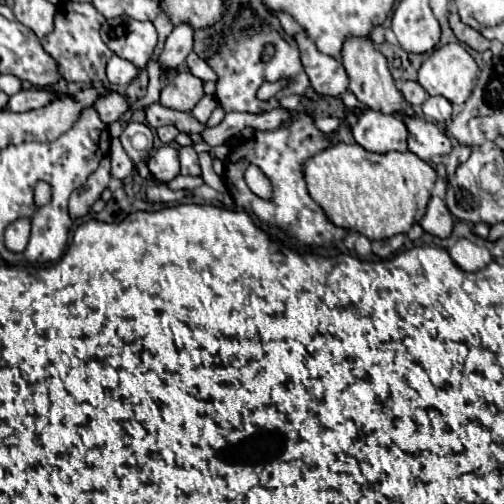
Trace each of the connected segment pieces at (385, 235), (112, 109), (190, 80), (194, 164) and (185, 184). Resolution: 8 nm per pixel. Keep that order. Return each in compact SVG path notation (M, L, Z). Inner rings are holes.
M336 143L306 159L304 181L310 197L322 207L330 223L346 231L360 233L370 241L384 241L398 233L408 233L410 227L416 223L418 213L424 213L436 181L436 173L426 161L422 161L410 151L404 153L392 151L386 155L378 155L378 153L368 153L358 143Z
M110 91L110 93L102 93L98 95L96 103L92 105L100 119L110 125L114 121L120 121L124 117L124 113L130 109L130 99L124 95L124 93L116 93L116 91Z
M178 71L170 83L164 85L160 93L160 105L176 111L192 111L202 95L202 81L190 75L190 71Z
M194 147L180 149L180 173L182 175L200 175L200 161Z
M178 177L176 181L172 181L172 183L168 183L172 189L188 189L188 191L192 191L192 189L196 189L196 187L200 187L204 181L202 181L202 177Z

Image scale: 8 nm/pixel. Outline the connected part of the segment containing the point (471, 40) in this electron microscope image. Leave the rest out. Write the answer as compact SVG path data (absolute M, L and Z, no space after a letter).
M454 11L454 13L450 13L450 27L452 27L452 31L454 31L454 35L458 37L458 41L462 41L462 43L466 43L466 45L470 45L472 49L476 49L478 53L484 53L486 49L490 49L490 41L488 39L484 39L478 31L474 31L472 27L468 27L468 25L464 25L462 21L460 21L460 17L458 17L458 13Z

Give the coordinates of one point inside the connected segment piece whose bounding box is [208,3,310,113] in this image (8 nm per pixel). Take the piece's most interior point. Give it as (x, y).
(237, 61)

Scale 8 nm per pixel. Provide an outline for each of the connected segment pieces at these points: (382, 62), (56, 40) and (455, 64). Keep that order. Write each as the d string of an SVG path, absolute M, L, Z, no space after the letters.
M350 37L344 41L342 53L340 53L340 63L344 65L350 85L348 89L358 97L362 105L366 105L372 111L382 111L382 113L414 113L412 107L400 97L400 91L394 85L394 79L388 71L386 57L374 47L374 43L368 37Z
M62 3L58 5L56 17L54 17L54 31L40 39L40 45L44 51L56 61L58 75L66 81L74 83L88 83L88 85L102 85L106 83L106 63L112 57L112 51L102 43L100 39L100 23L104 21L104 15L96 11L92 3Z
M460 43L436 49L418 69L418 83L430 95L442 95L452 105L462 105L476 83L478 65Z

